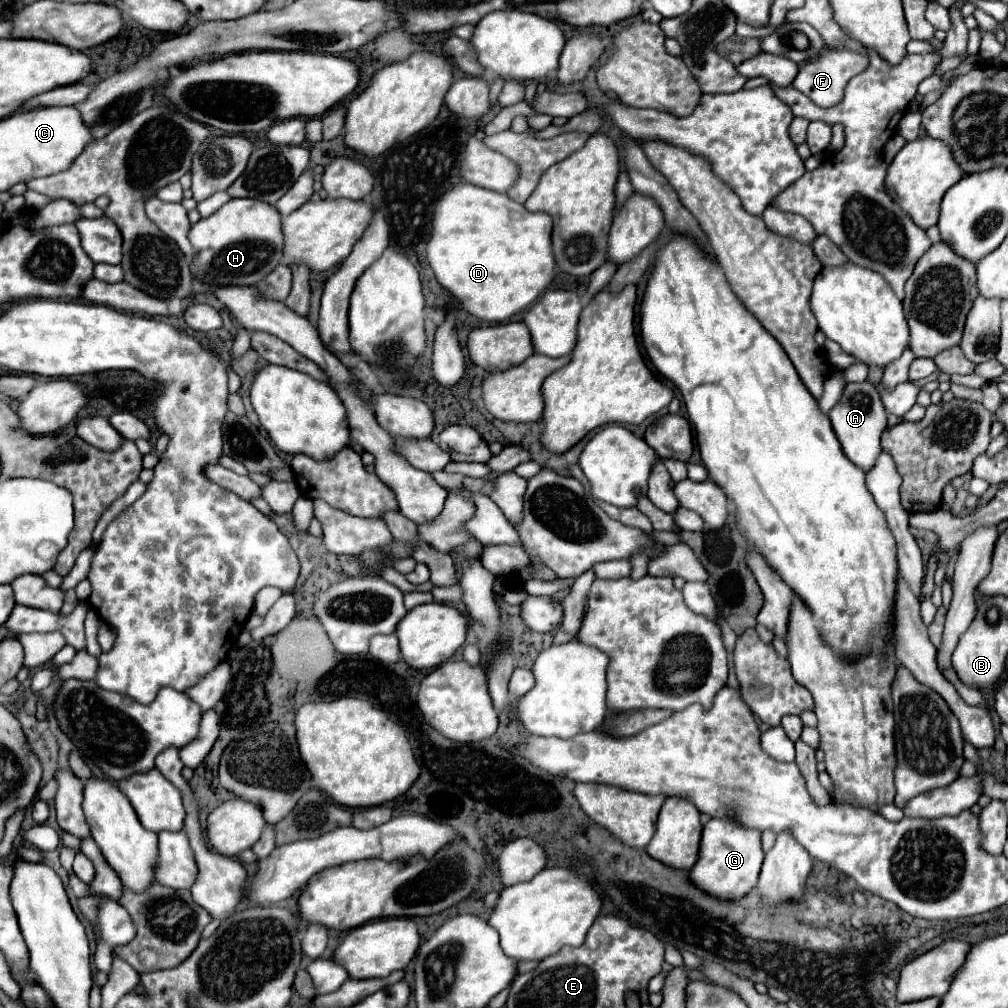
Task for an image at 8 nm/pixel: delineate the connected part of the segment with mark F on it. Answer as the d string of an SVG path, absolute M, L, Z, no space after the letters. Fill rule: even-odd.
M824 49L824 55L820 55L820 59L814 59L814 61L800 65L800 73L796 75L792 87L802 91L818 107L830 109L830 107L836 107L844 99L846 83L854 75L864 71L866 67L868 67L866 55L860 55L860 53L854 53L854 51L828 51L828 49Z

